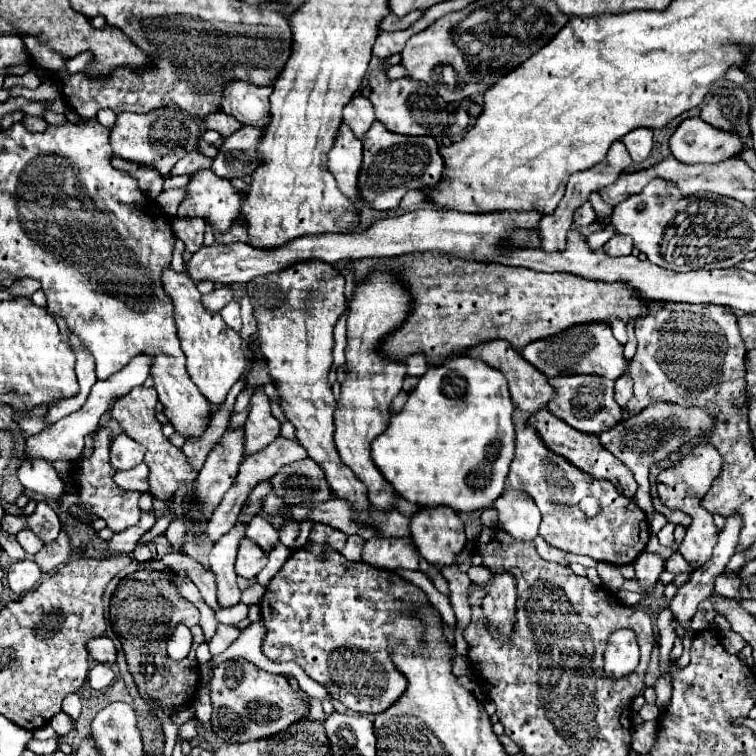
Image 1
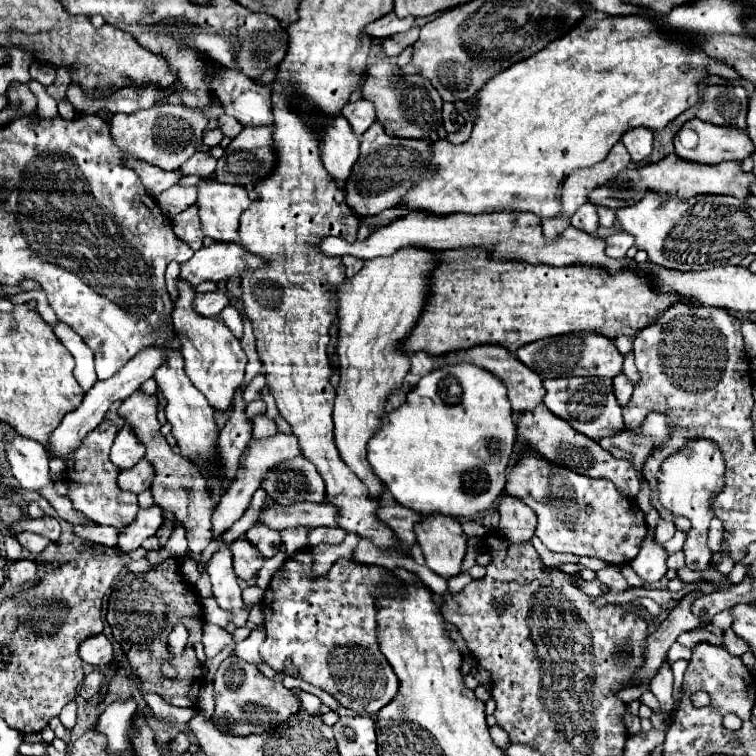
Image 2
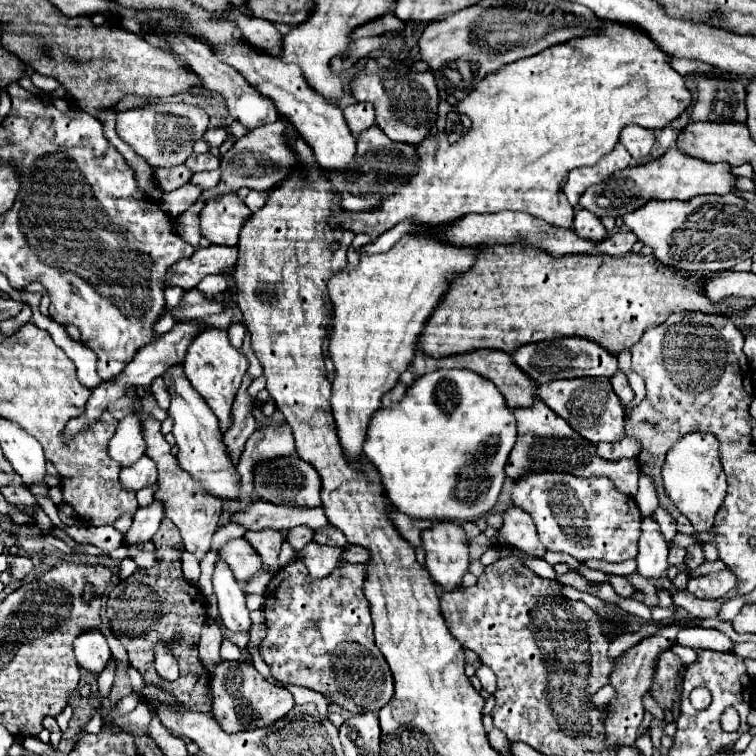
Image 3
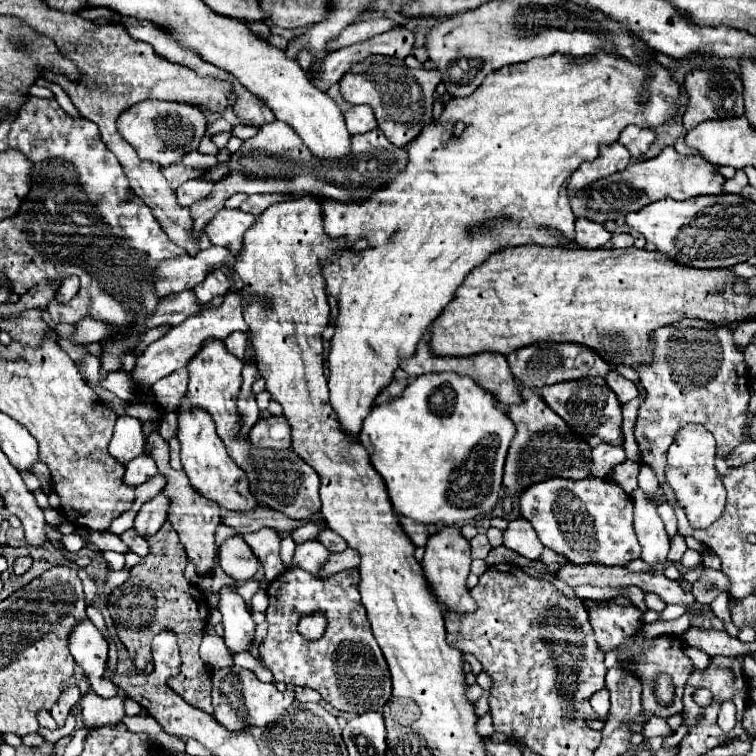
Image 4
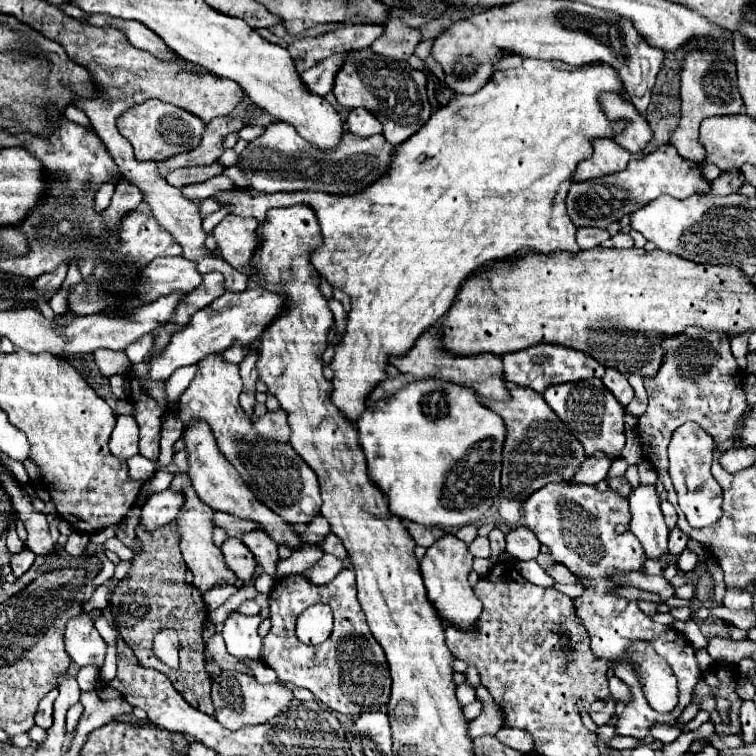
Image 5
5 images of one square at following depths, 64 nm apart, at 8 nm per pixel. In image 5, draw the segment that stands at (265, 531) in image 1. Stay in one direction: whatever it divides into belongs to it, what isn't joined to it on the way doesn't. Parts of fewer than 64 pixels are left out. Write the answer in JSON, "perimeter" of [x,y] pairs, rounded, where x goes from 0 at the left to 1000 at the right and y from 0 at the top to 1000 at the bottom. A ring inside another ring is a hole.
{"perimeter":[[[336,701],[336,704],[323,706],[320,717],[331,725],[339,743],[347,749],[347,754],[354,757],[357,762],[362,762],[365,743],[368,743],[368,720],[360,712],[354,712],[354,706],[347,701]]]}

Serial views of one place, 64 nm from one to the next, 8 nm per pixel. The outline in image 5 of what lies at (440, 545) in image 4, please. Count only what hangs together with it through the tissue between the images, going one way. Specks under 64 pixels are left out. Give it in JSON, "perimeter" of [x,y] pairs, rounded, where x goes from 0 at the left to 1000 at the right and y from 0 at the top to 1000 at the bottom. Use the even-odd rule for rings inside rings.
{"perimeter":[[[590,706],[577,717],[577,722],[566,725],[563,735],[556,741],[556,757],[561,765],[566,794],[571,796],[577,812],[582,812],[582,820],[587,828],[601,828],[606,833],[627,833],[630,823],[638,812],[638,796],[624,783],[624,775],[619,772],[619,759],[624,754],[624,733],[619,728],[619,720],[606,714],[601,706]]]}

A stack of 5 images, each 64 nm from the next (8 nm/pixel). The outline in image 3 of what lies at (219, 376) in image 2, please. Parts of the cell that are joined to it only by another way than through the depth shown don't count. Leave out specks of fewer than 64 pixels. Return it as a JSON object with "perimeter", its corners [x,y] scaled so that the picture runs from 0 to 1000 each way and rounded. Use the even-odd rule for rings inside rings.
{"perimeter":[[[286,434],[270,437],[254,450],[254,458],[249,460],[249,468],[243,476],[243,495],[254,508],[254,513],[262,521],[267,521],[278,542],[286,548],[294,571],[302,569],[302,563],[307,561],[304,558],[307,532],[320,508],[320,497],[325,495],[325,489],[328,489],[328,474],[302,452],[302,442],[296,437],[286,437]]]}

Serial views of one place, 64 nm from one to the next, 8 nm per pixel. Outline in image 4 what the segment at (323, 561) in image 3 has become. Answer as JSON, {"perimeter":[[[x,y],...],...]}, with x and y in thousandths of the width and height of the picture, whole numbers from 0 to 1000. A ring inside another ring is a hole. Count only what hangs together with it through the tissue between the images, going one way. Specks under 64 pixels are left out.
{"perimeter":[[[421,714],[394,720],[389,738],[384,743],[384,751],[399,751],[399,754],[407,754],[410,759],[418,762],[418,759],[423,759],[434,735],[437,735],[437,730]]]}

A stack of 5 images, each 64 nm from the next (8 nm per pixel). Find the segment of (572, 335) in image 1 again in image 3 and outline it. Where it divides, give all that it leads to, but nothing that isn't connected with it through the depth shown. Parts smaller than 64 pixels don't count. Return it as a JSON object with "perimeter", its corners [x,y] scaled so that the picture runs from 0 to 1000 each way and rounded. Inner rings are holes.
{"perimeter":[[[741,447],[741,450],[728,450],[728,452],[717,450],[717,452],[696,455],[696,458],[688,458],[683,468],[677,468],[677,476],[712,511],[730,505],[730,503],[741,503],[741,500],[772,500],[772,497],[807,500],[812,492],[817,492],[815,471],[804,468],[788,452],[780,452],[772,447]]]}

